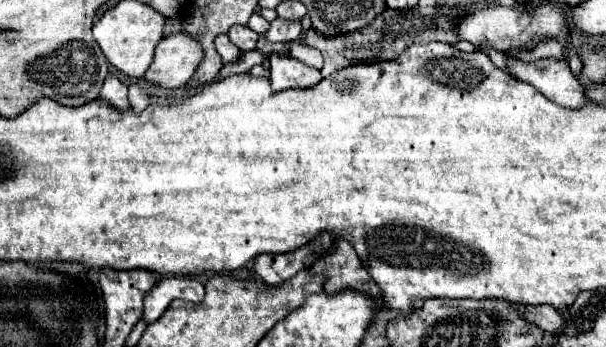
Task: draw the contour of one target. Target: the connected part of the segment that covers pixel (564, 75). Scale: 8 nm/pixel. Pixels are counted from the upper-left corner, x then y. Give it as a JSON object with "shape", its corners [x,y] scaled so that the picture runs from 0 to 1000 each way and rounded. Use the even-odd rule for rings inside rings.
{"shape":[[[833,156],[833,173],[837,173],[837,207],[843,207],[863,236],[873,236],[876,248],[883,248],[893,271],[906,277],[922,305],[955,311],[962,300],[965,288],[962,248],[942,213],[936,179],[916,173],[916,167],[863,179],[840,156]]]}

